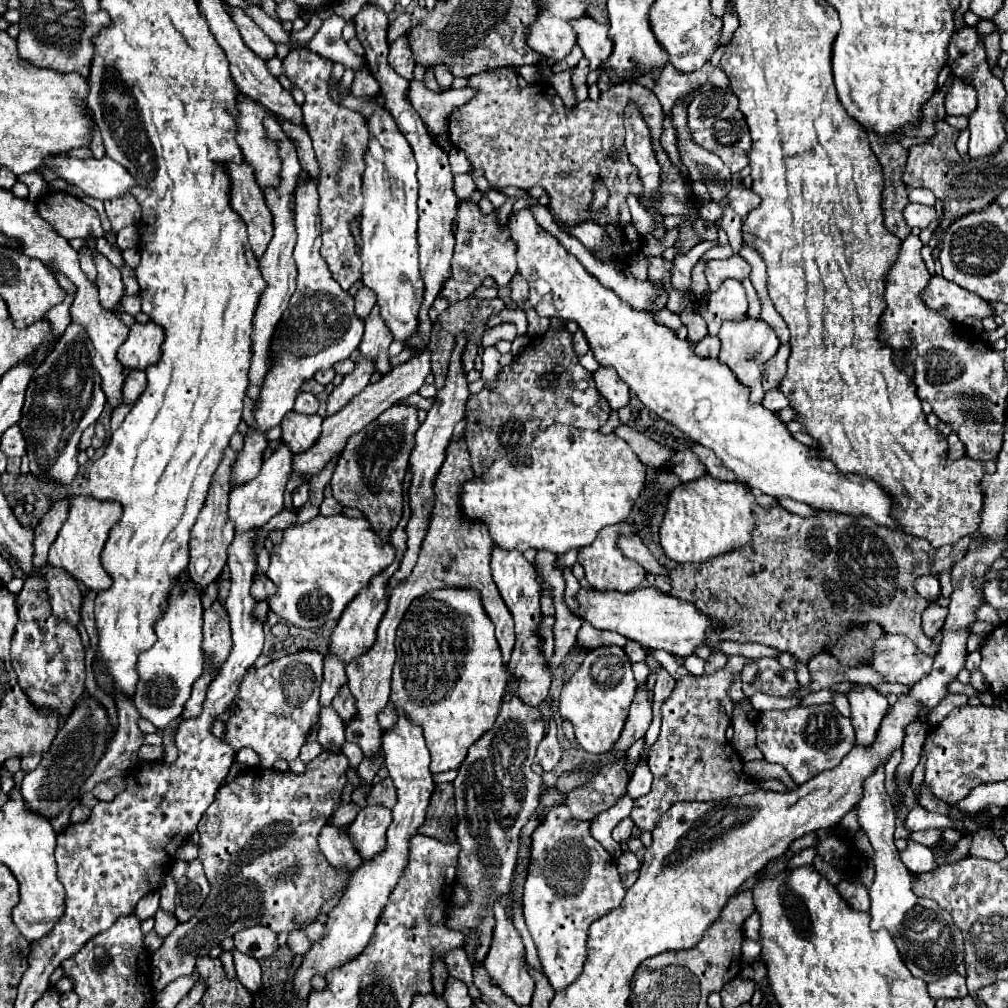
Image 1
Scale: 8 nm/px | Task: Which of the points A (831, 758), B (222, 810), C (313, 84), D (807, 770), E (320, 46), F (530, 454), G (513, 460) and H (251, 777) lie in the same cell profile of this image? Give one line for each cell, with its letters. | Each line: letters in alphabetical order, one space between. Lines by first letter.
A D
B H
C
E
F G

